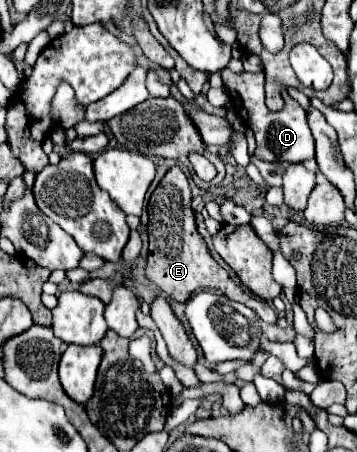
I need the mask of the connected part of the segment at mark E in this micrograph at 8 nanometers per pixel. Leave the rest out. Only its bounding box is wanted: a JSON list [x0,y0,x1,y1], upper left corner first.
[146,165,276,323]

